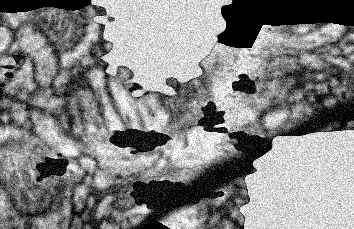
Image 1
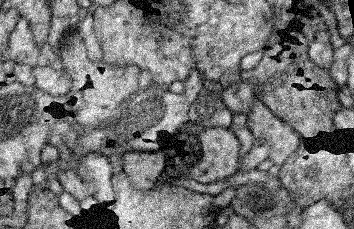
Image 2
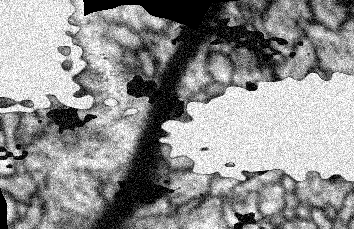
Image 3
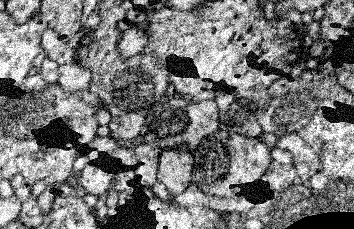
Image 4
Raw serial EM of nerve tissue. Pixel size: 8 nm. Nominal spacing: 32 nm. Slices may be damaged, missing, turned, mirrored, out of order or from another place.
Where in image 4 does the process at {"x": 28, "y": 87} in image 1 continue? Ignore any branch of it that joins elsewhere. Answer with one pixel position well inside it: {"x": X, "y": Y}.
{"x": 58, "y": 51}

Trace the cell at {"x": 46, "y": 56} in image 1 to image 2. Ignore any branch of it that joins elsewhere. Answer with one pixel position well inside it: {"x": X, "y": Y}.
{"x": 32, "y": 4}

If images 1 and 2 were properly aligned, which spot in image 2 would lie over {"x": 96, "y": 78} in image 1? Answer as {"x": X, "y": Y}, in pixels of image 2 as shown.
{"x": 82, "y": 26}

